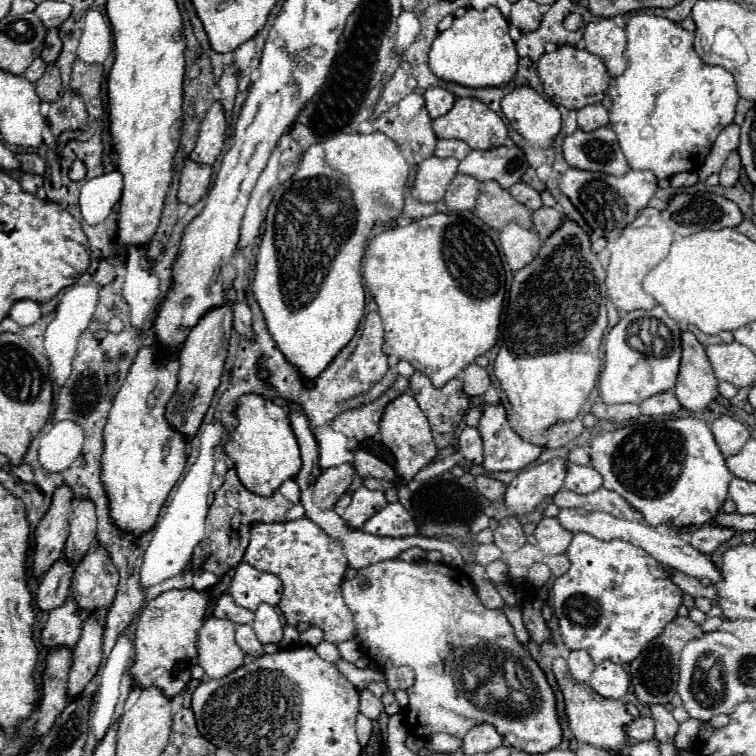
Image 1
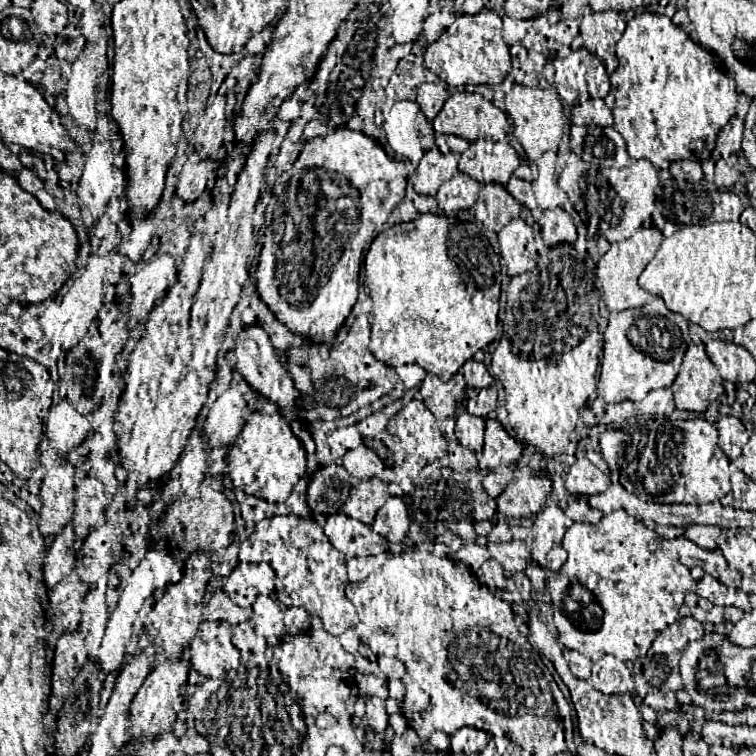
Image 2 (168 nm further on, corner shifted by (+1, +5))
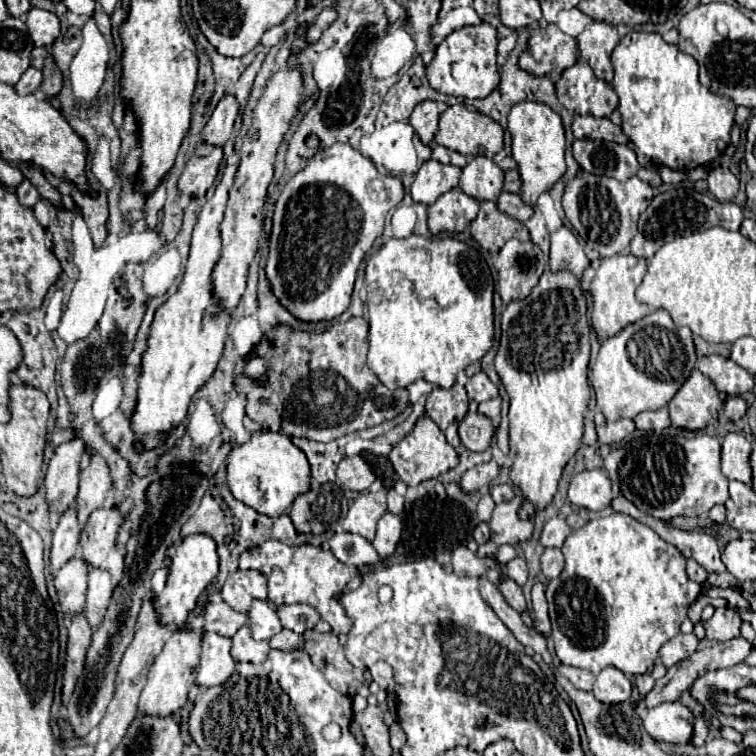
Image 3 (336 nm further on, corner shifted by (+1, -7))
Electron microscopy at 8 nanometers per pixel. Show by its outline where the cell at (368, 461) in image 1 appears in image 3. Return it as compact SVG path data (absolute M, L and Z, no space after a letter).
M359 456L343 458L339 462L339 468L337 468L337 478L339 478L341 486L345 486L349 490L357 490L357 492L367 490L375 480L367 462Z

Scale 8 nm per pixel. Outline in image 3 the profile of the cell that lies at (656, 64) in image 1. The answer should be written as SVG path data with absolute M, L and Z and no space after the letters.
M629 32L625 38L621 38L621 42L617 44L617 48L613 50L613 56L611 56L611 62L613 62L613 68L615 68L615 78L613 78L613 88L619 96L619 112L623 116L623 132L629 136L629 146L635 150L635 154L639 156L639 164L641 166L647 166L647 168L655 168L655 164L659 166L669 166L673 170L693 170L697 166L703 166L703 164L709 164L713 162L717 156L721 156L725 152L725 148L729 146L729 132L731 132L731 126L733 126L733 116L735 116L735 104L729 100L729 98L721 98L713 92L709 92L707 88L703 88L699 84L699 78L697 78L697 64L695 64L695 58L683 54L677 50L677 46L673 44L667 44L659 34L645 34L645 32Z

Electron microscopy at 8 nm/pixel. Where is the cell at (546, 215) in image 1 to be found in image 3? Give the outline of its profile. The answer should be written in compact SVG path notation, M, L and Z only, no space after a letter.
M559 228L557 232L551 234L551 270L567 270L575 274L577 278L583 278L583 270L589 268L589 258L585 256L581 244L573 236L569 228Z

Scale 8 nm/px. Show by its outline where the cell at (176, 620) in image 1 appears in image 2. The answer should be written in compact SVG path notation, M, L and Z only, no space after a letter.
M193 554L185 562L181 580L175 582L175 584L169 584L161 592L161 596L151 606L147 606L145 618L143 618L147 638L149 640L151 638L161 638L161 642L157 646L155 644L149 644L149 650L151 650L151 654L155 654L157 662L181 658L185 646L189 644L189 640L197 632L199 624L203 622L203 616L207 614L207 608L203 604L203 592L205 592L205 586L209 582L209 578L211 578L211 570L207 568L205 556L203 554Z

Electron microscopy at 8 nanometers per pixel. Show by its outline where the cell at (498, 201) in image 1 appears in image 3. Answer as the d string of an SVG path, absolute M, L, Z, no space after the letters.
M481 202L477 218L471 222L471 236L491 254L499 252L509 238L517 238L521 242L529 240L527 228L521 222L503 216L495 202Z

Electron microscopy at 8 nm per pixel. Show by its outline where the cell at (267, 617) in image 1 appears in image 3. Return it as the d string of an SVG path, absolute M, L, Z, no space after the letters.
M253 600L247 618L247 626L251 628L255 640L269 640L283 630L275 608L267 600Z

